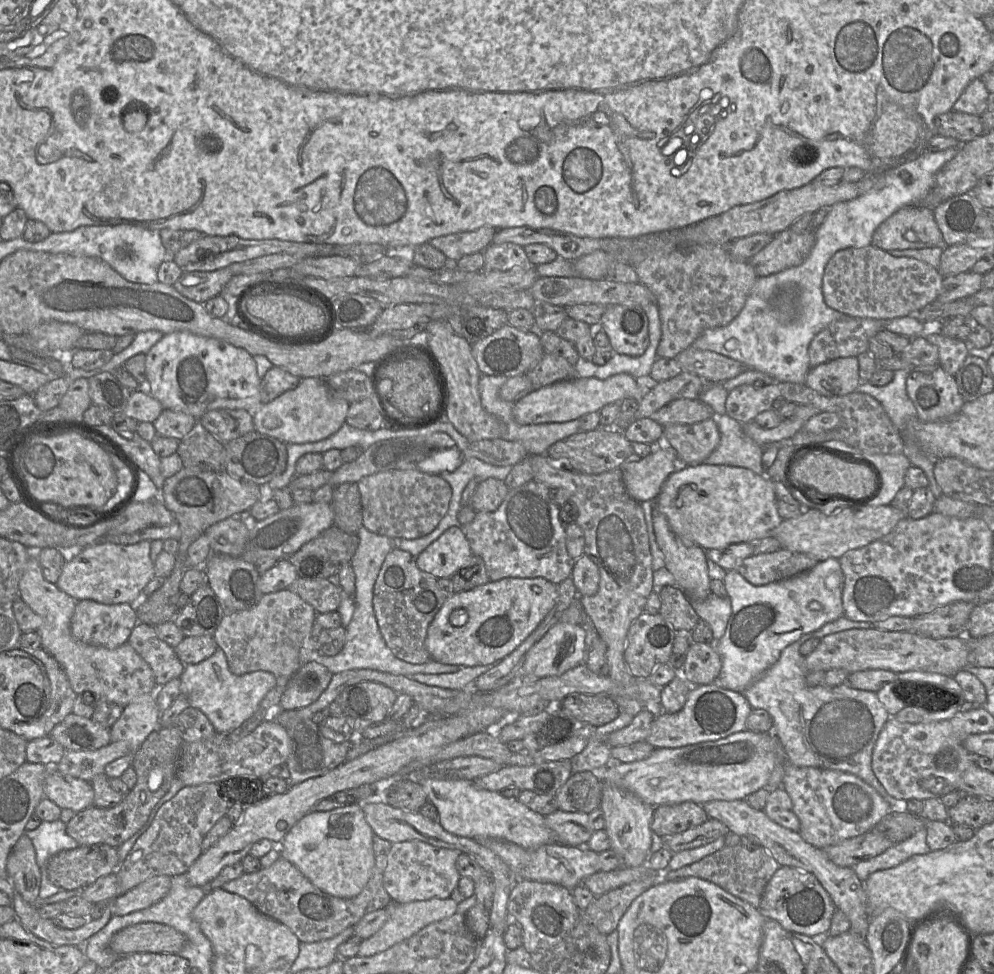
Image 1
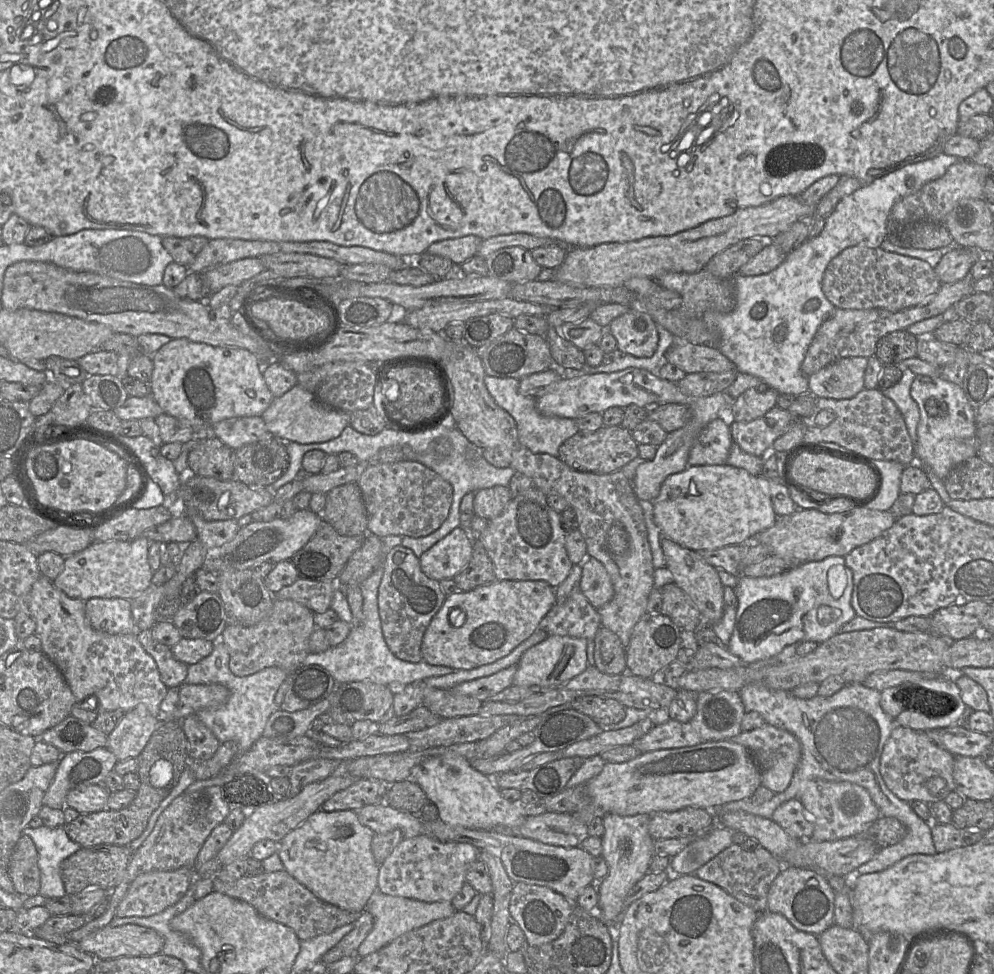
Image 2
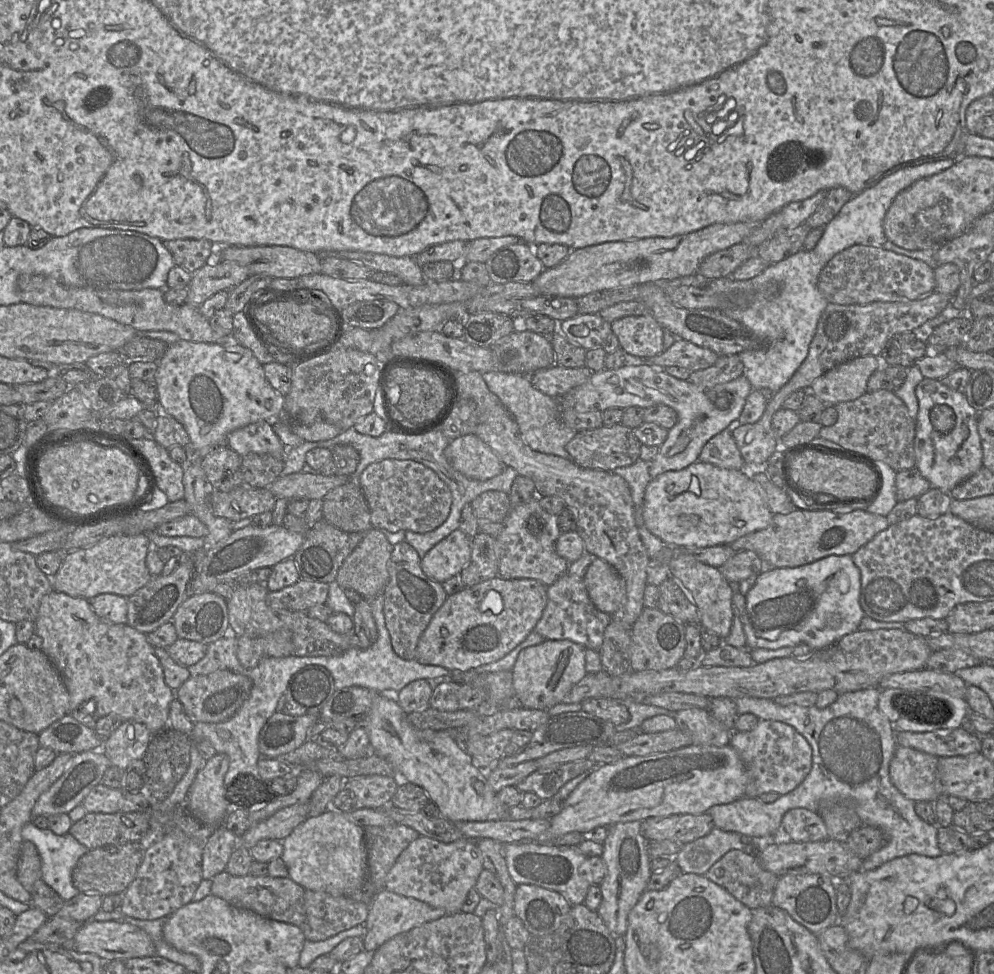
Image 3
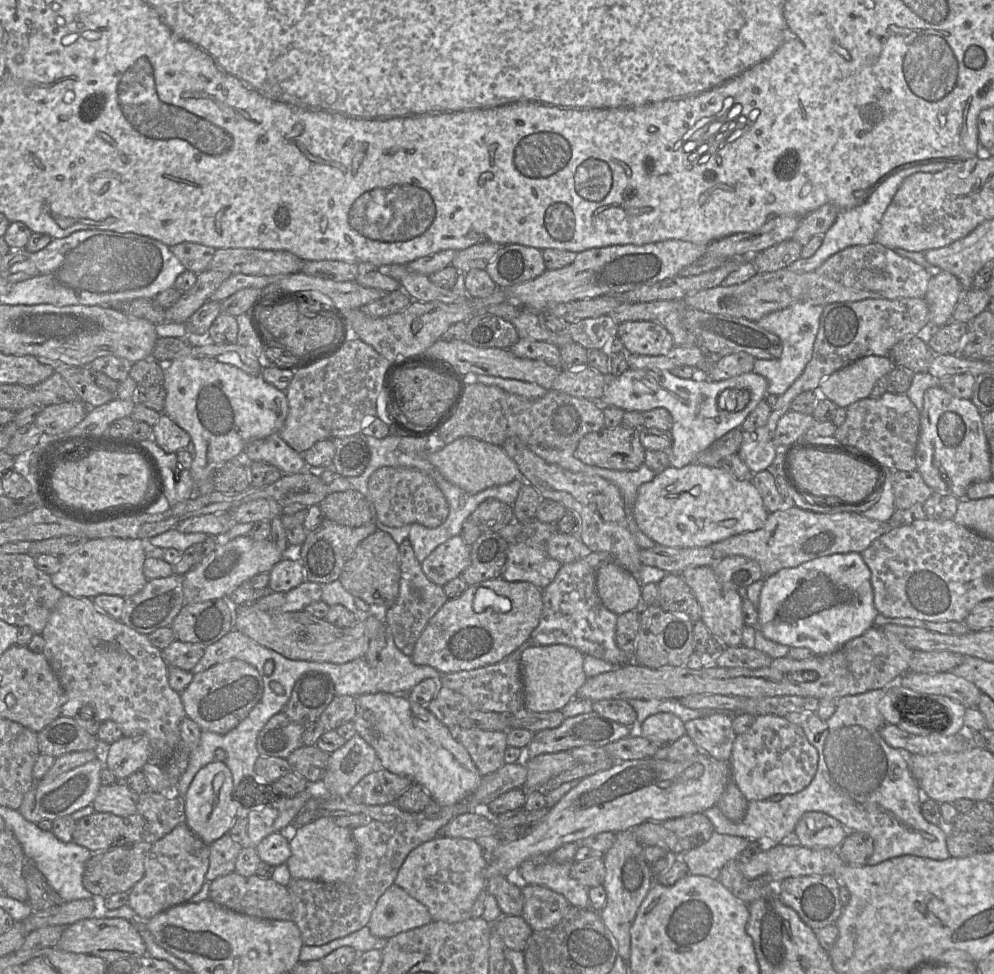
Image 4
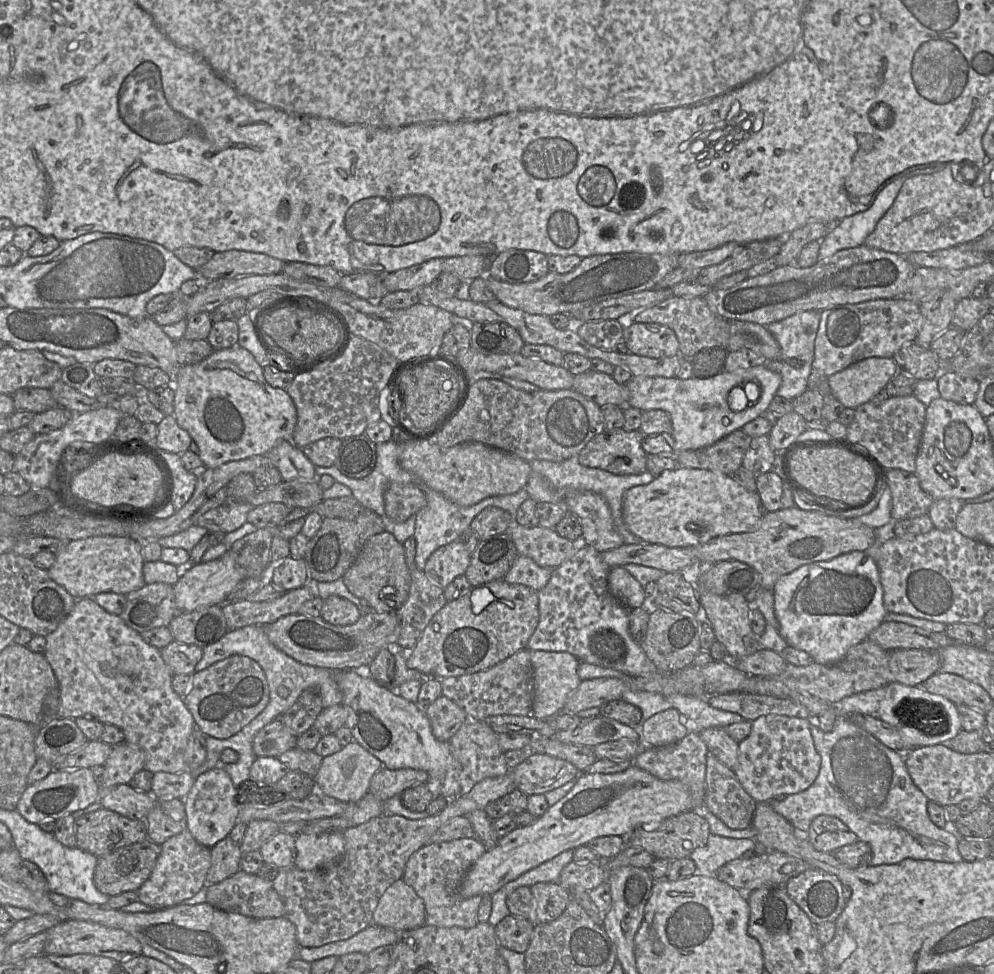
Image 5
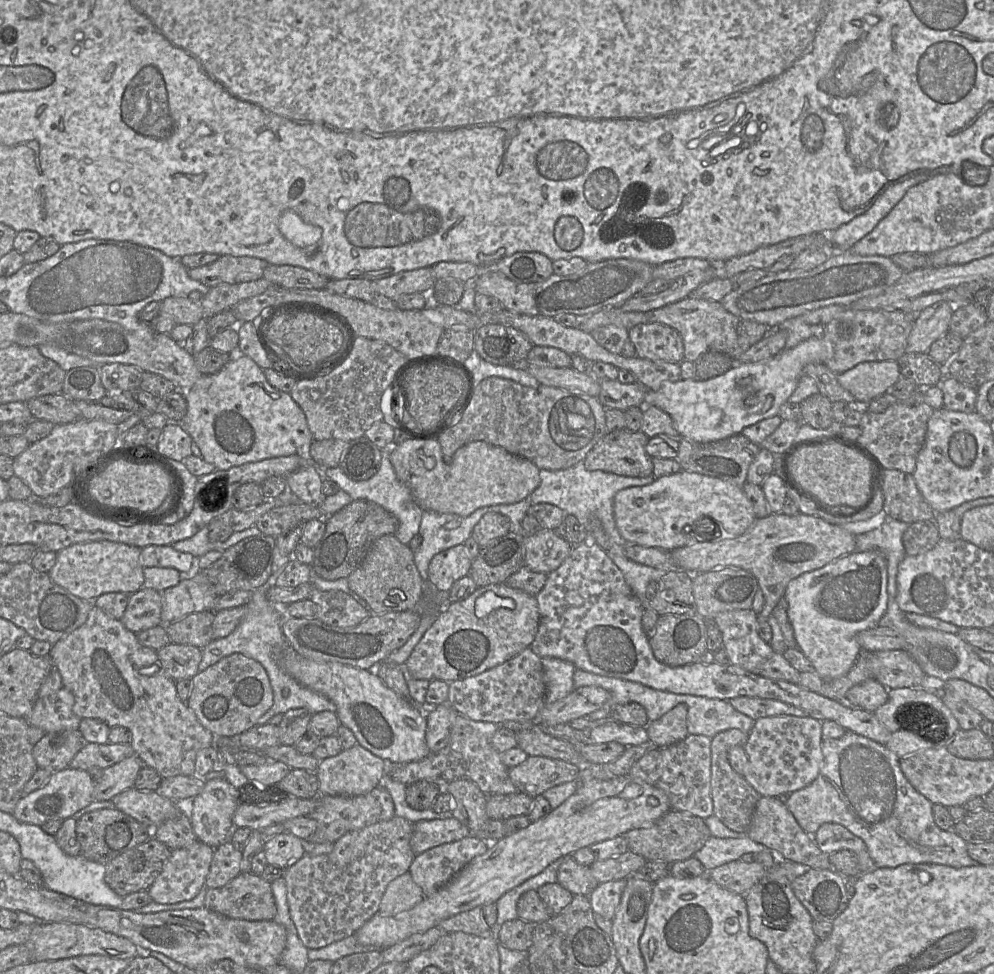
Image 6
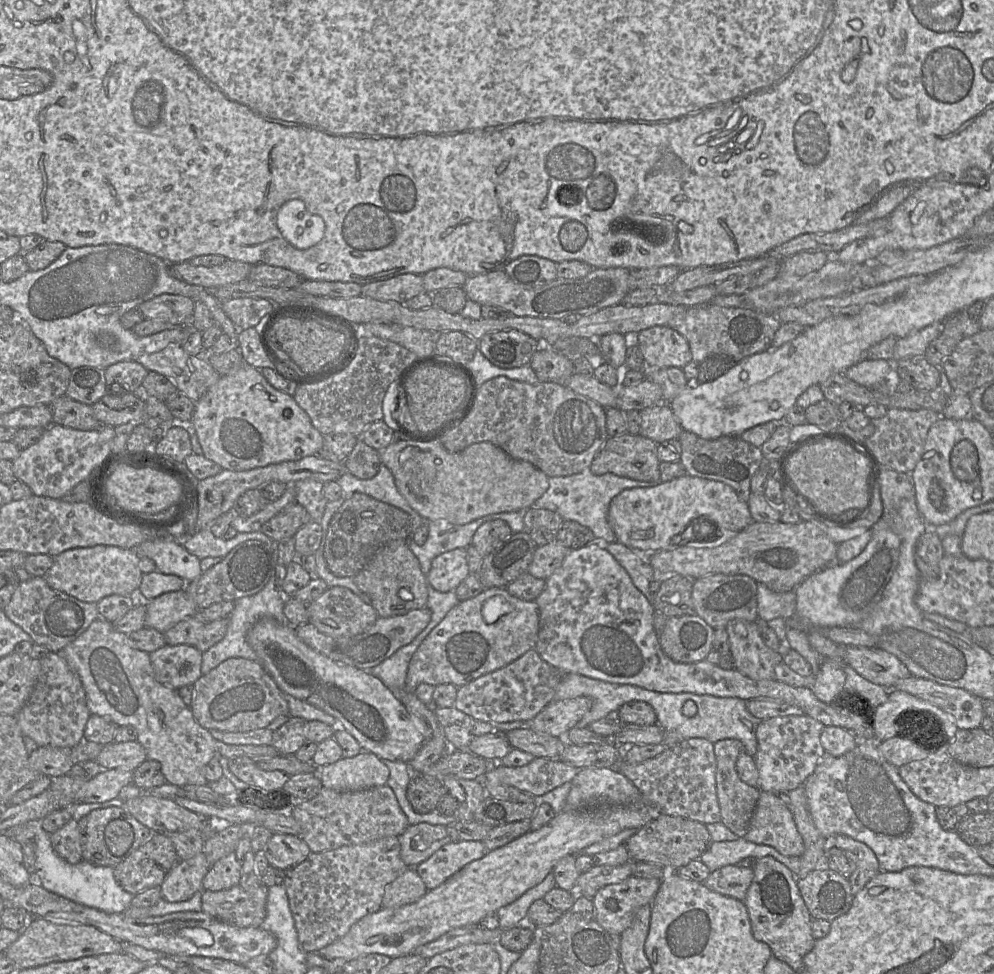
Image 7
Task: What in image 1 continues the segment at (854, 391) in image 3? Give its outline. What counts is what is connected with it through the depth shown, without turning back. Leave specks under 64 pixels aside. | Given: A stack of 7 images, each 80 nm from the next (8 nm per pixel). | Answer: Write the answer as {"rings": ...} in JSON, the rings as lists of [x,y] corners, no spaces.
{"rings":[[[851,356],[811,368],[805,384],[824,396],[832,397],[855,392],[860,382],[858,359]]]}

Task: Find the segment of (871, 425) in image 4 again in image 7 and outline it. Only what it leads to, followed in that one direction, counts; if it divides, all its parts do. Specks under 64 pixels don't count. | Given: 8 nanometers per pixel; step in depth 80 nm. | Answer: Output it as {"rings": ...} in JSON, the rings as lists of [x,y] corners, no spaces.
{"rings":[[[888,409],[885,416],[870,419],[870,423],[874,425],[875,430],[865,440],[865,443],[883,467],[891,468],[897,472],[912,473],[921,458],[929,429],[937,422],[939,417],[939,414],[930,409]]]}

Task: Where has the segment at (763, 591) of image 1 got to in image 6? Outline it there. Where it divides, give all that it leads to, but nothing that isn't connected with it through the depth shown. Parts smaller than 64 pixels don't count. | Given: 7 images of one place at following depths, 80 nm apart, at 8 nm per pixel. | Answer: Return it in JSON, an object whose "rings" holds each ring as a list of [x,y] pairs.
{"rings":[[[878,550],[852,552],[811,572],[791,580],[783,601],[793,627],[796,647],[807,657],[814,671],[824,680],[833,680],[847,674],[862,649],[856,635],[878,625],[888,604],[888,570],[886,557]]]}

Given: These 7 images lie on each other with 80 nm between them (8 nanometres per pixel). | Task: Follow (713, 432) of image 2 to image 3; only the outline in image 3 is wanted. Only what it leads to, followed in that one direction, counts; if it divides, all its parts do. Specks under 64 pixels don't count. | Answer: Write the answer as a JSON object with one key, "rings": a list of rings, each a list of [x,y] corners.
{"rings":[[[731,428],[715,435],[704,445],[699,461],[732,470],[745,470],[746,466],[732,436]]]}

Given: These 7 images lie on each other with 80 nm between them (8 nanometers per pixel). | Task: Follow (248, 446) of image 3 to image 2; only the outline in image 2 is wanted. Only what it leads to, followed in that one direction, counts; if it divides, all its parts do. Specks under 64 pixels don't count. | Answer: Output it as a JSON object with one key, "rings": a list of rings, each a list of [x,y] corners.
{"rings":[[[261,416],[222,420],[214,425],[213,435],[234,451],[262,438],[275,437],[269,433]]]}

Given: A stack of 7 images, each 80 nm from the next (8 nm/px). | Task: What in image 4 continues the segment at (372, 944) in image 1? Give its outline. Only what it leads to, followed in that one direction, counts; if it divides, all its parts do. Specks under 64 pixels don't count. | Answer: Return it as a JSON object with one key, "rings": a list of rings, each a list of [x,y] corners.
{"rings":[[[393,884],[378,899],[367,927],[373,936],[389,939],[432,921],[425,905]]]}

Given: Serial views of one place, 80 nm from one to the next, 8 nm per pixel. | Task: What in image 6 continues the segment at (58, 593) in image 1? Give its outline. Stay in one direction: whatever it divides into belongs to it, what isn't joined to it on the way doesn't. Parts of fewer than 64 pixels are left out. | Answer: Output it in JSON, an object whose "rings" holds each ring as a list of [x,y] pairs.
{"rings":[[[93,605],[83,625],[52,645],[49,658],[59,671],[64,686],[74,695],[74,714],[81,719],[100,720],[110,728],[123,726],[130,730],[130,745],[135,754],[143,765],[156,770],[162,778],[194,775],[198,751],[215,745],[216,737],[201,725],[187,703],[179,698],[176,681],[162,667],[157,651],[143,646],[121,620],[97,606]]]}

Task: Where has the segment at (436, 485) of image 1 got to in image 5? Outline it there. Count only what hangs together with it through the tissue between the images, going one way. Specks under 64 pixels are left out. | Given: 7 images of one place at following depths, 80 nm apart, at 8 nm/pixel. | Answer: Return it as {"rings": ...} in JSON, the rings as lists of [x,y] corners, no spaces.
{"rings":[[[391,483],[384,493],[385,513],[395,522],[404,522],[426,505],[424,491],[409,483]]]}

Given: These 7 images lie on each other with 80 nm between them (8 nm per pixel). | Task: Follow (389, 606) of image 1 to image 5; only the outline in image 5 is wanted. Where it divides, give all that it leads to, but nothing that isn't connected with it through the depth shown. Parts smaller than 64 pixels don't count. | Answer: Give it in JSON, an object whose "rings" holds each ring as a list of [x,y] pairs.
{"rings":[[[409,537],[403,543],[411,583],[405,603],[395,614],[400,624],[397,644],[411,651],[433,616],[448,602],[444,589],[434,584],[415,563],[416,540]]]}

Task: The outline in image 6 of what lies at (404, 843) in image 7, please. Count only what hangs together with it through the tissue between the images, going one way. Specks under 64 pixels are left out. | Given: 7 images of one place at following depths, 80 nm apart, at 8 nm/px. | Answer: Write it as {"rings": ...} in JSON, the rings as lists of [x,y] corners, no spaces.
{"rings":[[[455,817],[414,824],[410,846],[414,855],[419,855],[433,847],[456,842],[470,836],[469,829]]]}

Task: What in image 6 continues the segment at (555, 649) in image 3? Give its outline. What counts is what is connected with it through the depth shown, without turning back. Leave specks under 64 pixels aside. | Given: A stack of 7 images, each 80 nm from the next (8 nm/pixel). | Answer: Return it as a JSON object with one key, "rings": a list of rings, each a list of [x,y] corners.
{"rings":[[[541,658],[544,683],[545,704],[556,702],[569,695],[575,688],[573,675],[576,667],[558,658]]]}

